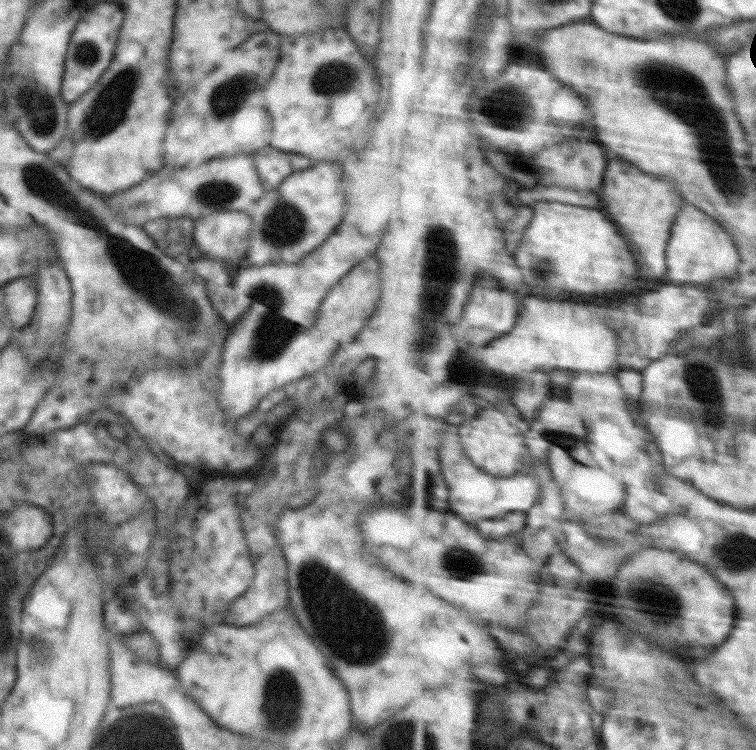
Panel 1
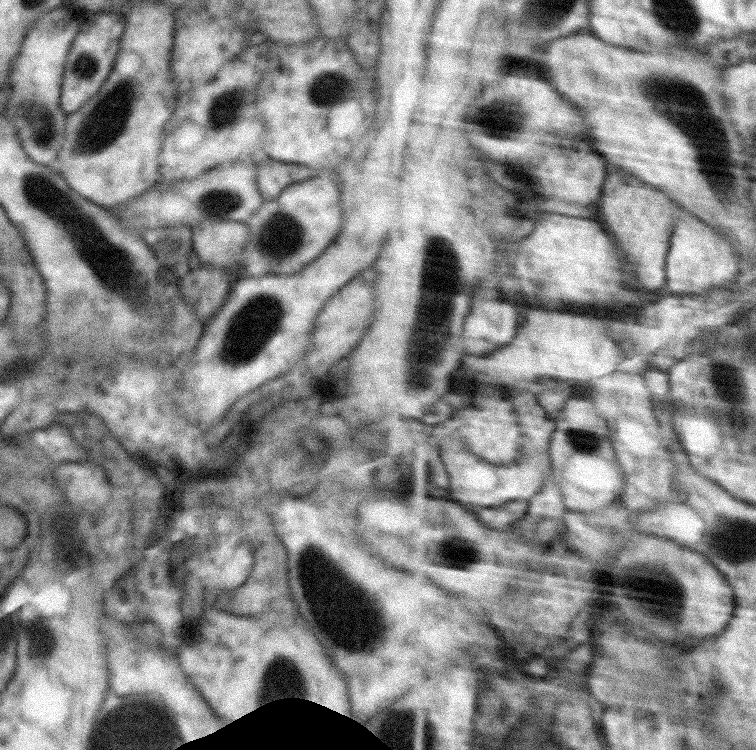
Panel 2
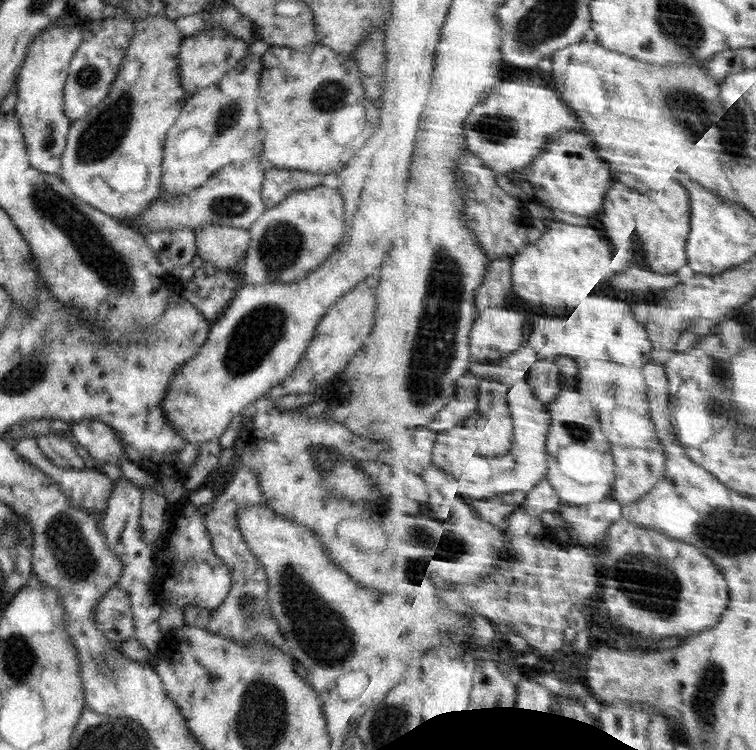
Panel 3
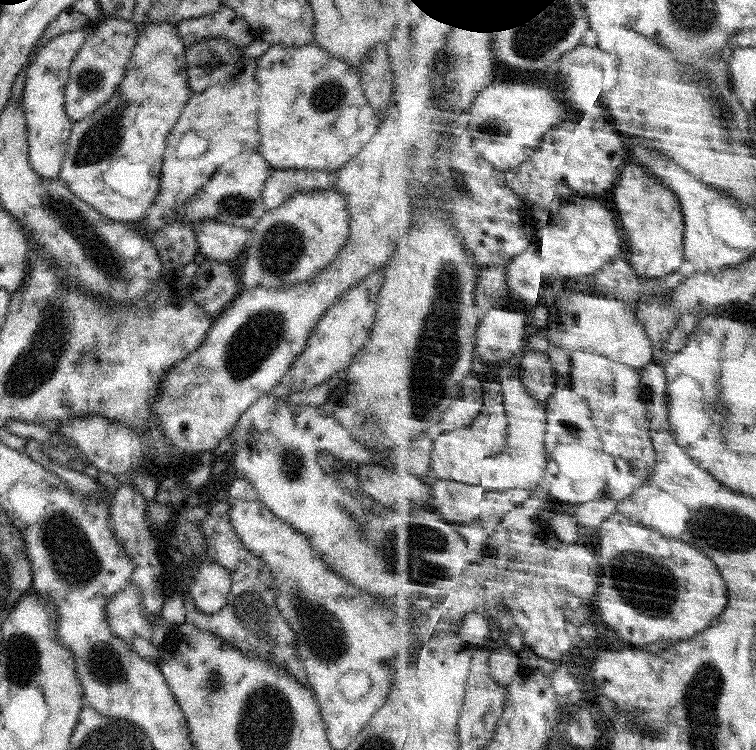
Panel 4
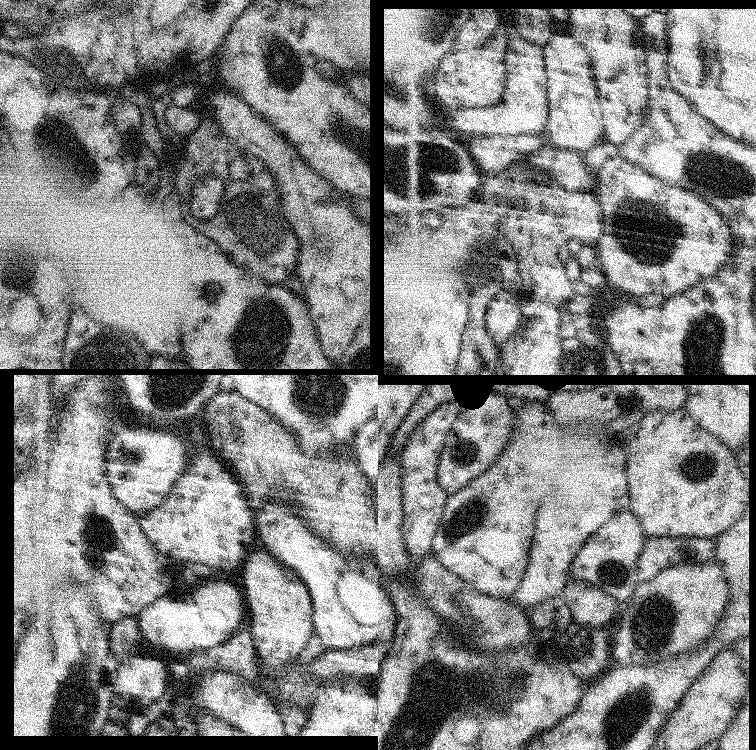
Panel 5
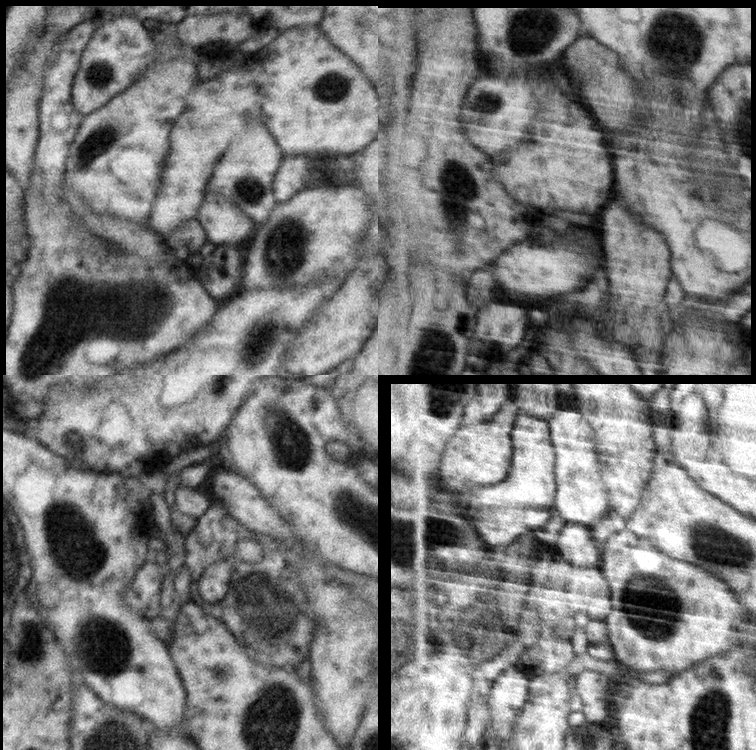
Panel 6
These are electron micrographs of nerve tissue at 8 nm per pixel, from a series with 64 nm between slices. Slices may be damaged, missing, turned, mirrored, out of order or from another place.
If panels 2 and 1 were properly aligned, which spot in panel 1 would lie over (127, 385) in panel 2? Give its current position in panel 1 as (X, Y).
(152, 384)

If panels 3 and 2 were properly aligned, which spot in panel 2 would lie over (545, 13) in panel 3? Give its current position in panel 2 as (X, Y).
(540, 6)

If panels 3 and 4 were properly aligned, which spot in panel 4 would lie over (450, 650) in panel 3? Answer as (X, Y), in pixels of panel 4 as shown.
(447, 649)

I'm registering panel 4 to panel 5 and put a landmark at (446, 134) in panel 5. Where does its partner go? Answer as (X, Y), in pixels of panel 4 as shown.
(435, 515)

